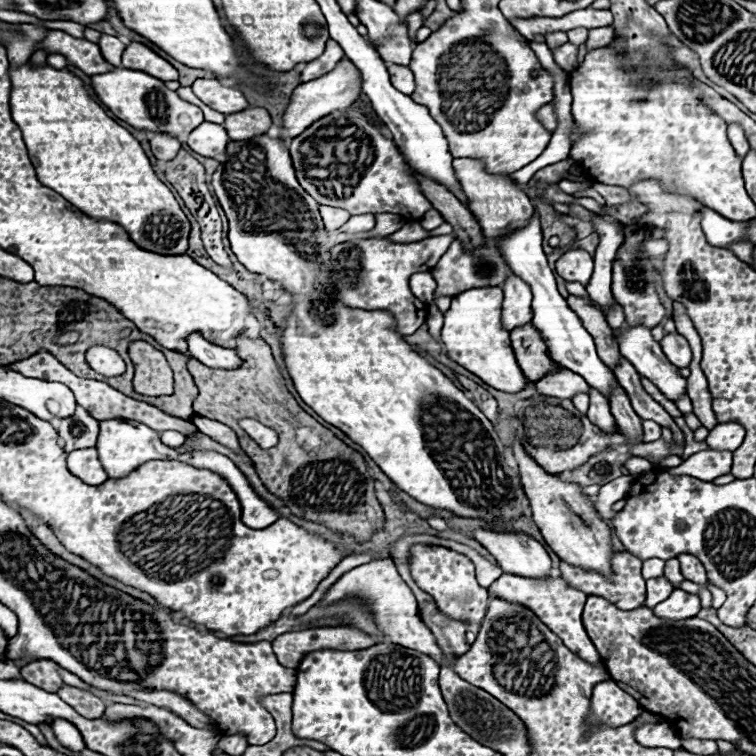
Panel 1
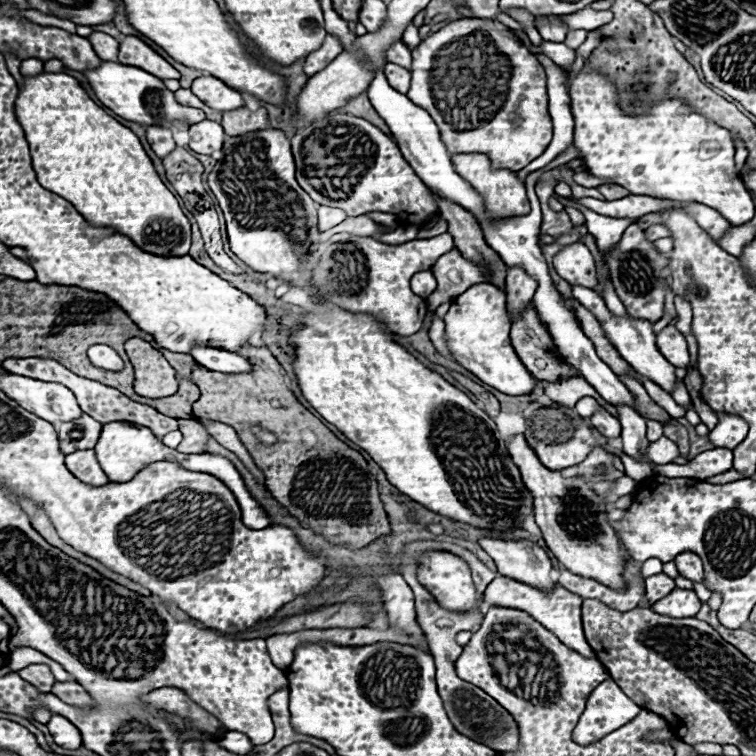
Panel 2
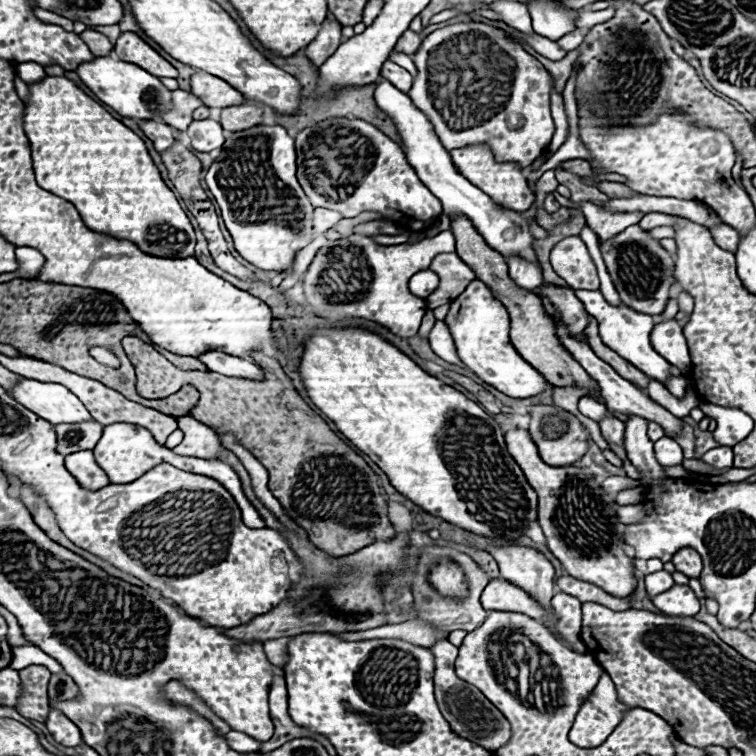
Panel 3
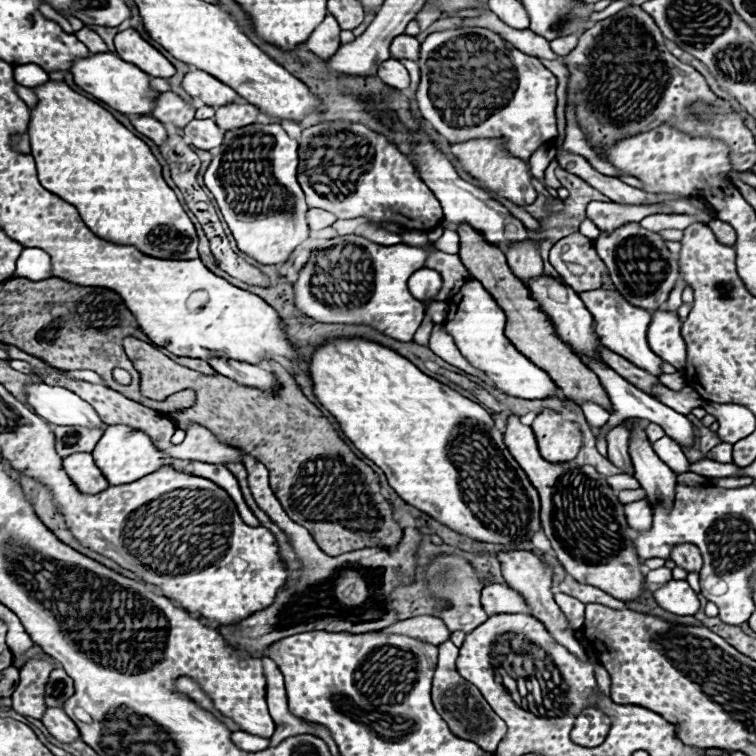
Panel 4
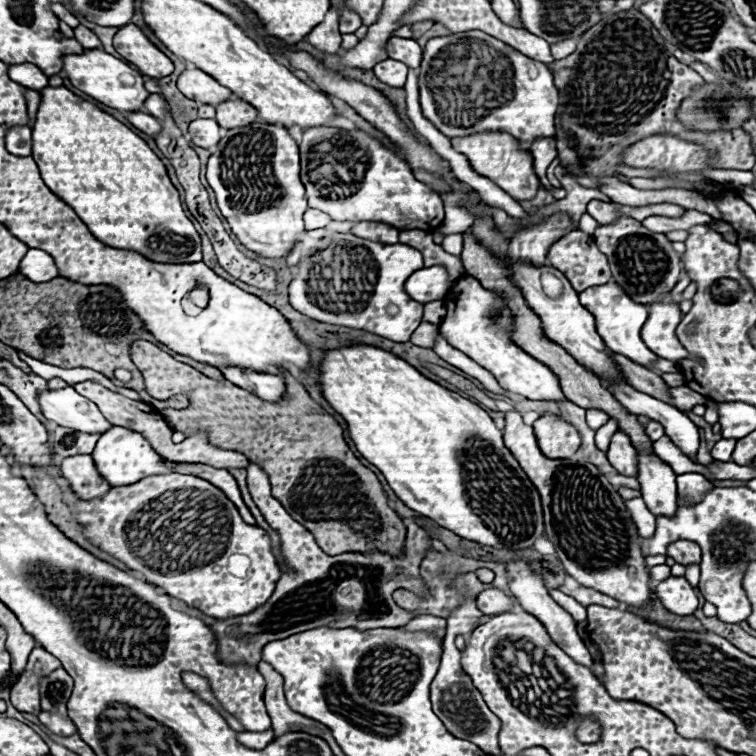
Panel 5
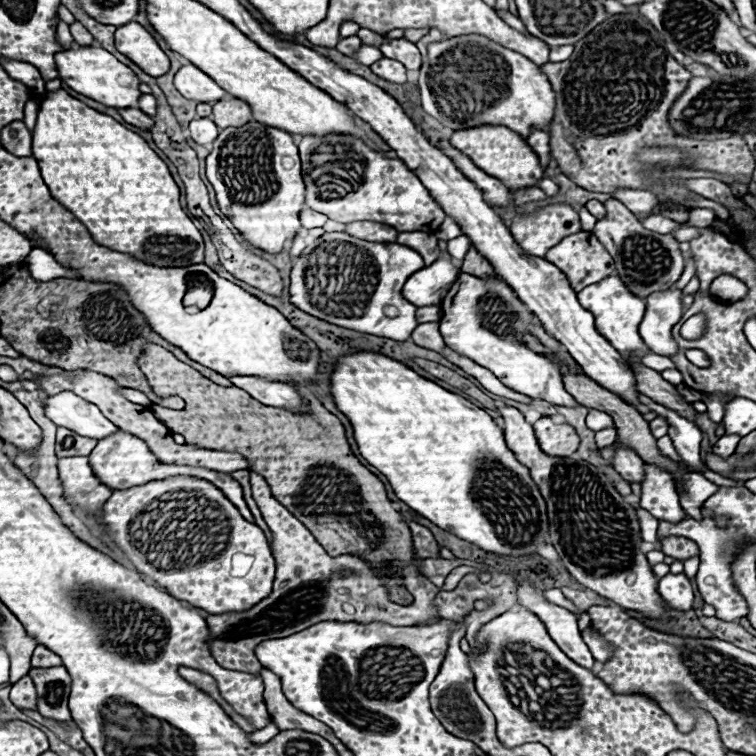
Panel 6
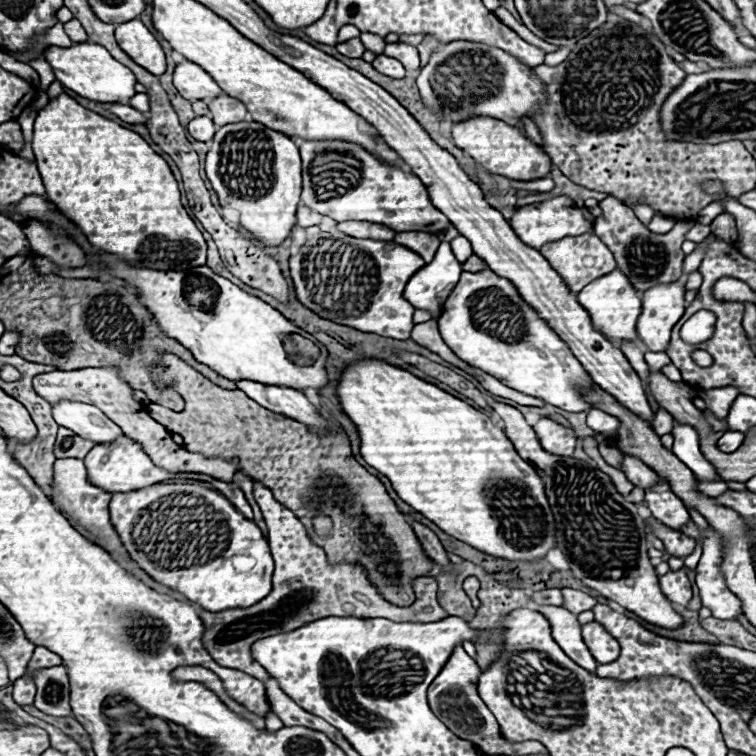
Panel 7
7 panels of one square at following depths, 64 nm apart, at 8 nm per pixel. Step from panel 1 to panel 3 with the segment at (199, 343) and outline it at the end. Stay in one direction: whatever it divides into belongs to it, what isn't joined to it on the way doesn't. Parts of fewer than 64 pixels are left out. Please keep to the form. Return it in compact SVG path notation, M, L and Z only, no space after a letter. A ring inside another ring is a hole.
M206 352L202 356L198 356L212 372L224 374L224 376L240 376L246 380L264 380L264 372L260 366L244 360L244 358L236 358L224 352Z

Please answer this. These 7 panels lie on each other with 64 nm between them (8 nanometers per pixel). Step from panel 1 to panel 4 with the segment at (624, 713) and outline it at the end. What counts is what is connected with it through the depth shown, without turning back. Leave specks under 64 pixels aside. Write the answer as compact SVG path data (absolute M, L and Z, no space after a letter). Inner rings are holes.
M598 664L596 666L596 680L598 680L598 688L602 694L610 694L610 678L608 678L608 672ZM586 708L576 718L576 726L570 736L576 744L592 748L592 746L598 746L604 742L608 730L610 730L610 718L606 714L602 714L600 710Z

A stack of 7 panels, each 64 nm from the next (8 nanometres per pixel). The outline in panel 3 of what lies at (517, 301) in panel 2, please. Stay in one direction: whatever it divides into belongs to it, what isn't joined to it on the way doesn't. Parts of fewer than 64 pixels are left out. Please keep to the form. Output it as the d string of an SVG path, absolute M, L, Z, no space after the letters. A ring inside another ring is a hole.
M510 256L508 268L510 268L510 278L524 290L534 292L534 288L544 282L542 266L536 264L536 262L530 262L522 256Z

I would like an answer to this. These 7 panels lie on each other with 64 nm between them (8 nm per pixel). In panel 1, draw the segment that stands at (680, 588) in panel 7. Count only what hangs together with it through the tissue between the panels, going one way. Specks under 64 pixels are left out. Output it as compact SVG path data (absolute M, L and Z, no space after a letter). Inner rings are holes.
M676 588L666 600L654 606L654 614L668 620L686 620L696 616L700 610L700 598Z

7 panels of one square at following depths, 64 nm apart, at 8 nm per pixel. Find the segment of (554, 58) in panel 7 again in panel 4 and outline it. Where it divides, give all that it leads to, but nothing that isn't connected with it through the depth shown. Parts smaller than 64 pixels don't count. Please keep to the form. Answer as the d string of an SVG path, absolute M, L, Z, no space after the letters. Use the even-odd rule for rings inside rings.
M570 34L570 36L564 36L564 38L558 38L558 40L552 40L552 50L558 54L558 56L566 56L570 54L576 44L578 44L578 36L576 34Z

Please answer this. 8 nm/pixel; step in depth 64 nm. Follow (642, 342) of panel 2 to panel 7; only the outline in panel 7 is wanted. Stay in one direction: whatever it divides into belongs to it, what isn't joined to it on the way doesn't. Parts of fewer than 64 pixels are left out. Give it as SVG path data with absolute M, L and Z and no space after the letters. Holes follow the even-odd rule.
M618 268L606 276L600 276L598 280L590 282L586 288L582 288L578 294L578 302L590 312L594 326L598 326L600 332L604 336L608 336L610 340L634 340L634 342L638 342L636 320L640 316L642 300L640 300L638 290L634 290L634 286L630 284L628 276L624 276Z

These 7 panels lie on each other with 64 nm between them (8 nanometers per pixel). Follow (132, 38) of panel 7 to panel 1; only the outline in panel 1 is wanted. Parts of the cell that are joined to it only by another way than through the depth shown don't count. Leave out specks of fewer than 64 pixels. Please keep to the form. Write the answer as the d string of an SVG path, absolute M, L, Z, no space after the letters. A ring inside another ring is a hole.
M130 42L126 46L122 54L122 66L132 68L132 70L142 70L164 82L178 80L178 70L140 42Z

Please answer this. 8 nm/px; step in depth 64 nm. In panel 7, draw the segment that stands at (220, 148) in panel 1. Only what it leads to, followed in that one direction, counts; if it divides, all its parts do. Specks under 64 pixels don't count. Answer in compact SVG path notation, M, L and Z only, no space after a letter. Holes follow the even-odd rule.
M196 116L188 122L188 132L192 138L196 138L200 142L208 142L208 140L212 140L216 130L214 130L214 124L208 116Z

